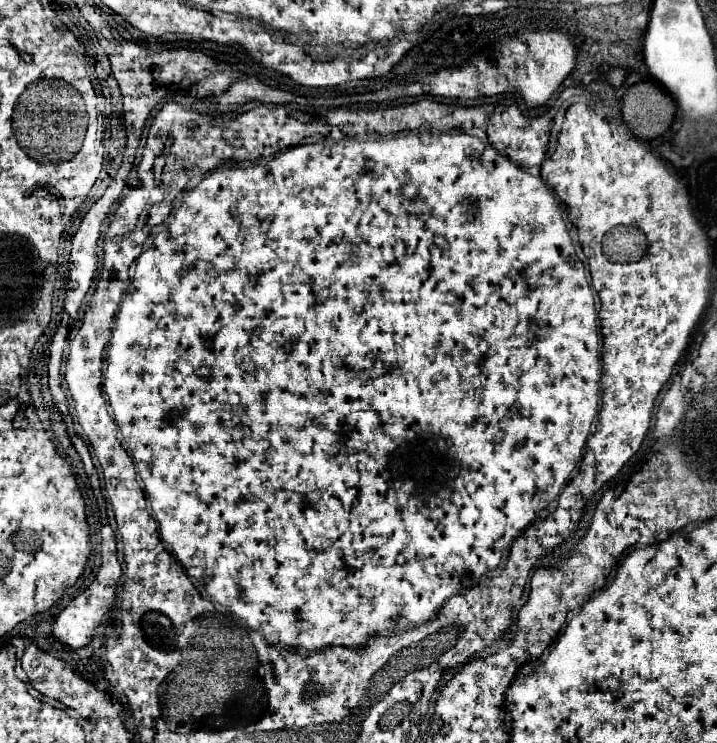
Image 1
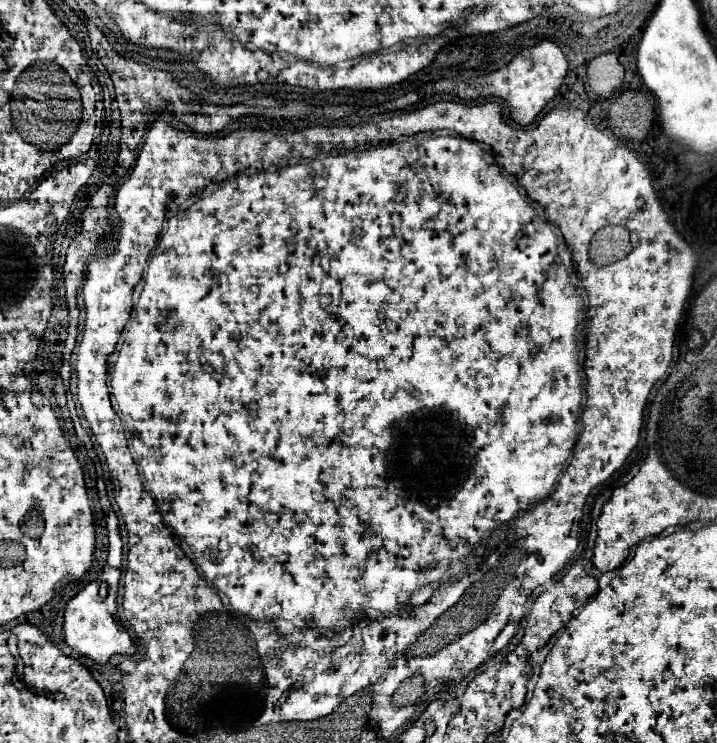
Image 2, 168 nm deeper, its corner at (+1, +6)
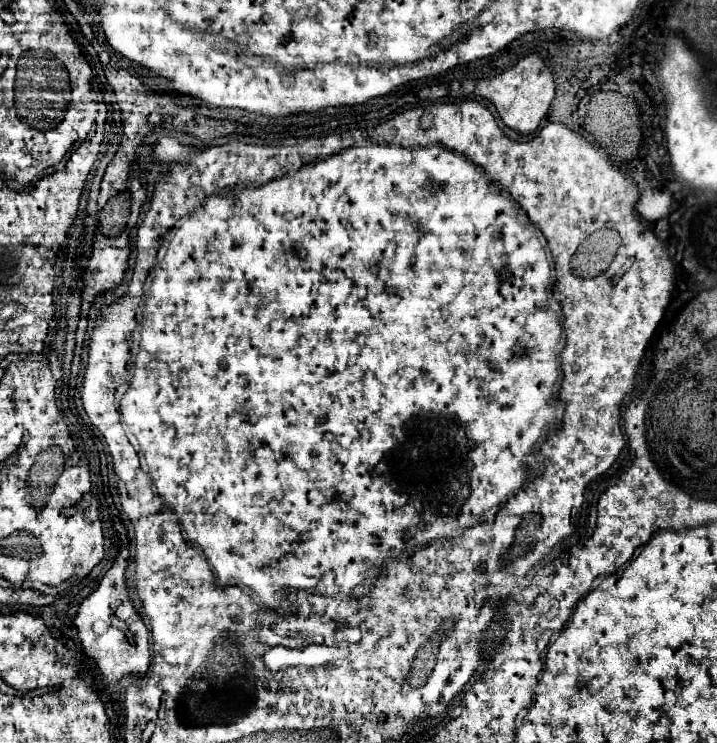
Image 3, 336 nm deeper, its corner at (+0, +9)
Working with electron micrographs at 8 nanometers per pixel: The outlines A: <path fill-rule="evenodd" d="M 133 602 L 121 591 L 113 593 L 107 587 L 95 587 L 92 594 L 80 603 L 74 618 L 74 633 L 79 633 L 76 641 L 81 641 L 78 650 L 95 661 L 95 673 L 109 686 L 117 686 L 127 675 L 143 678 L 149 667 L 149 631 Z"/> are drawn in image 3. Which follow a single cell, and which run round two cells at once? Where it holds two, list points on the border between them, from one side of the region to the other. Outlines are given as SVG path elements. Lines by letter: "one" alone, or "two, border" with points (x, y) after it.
A: one

